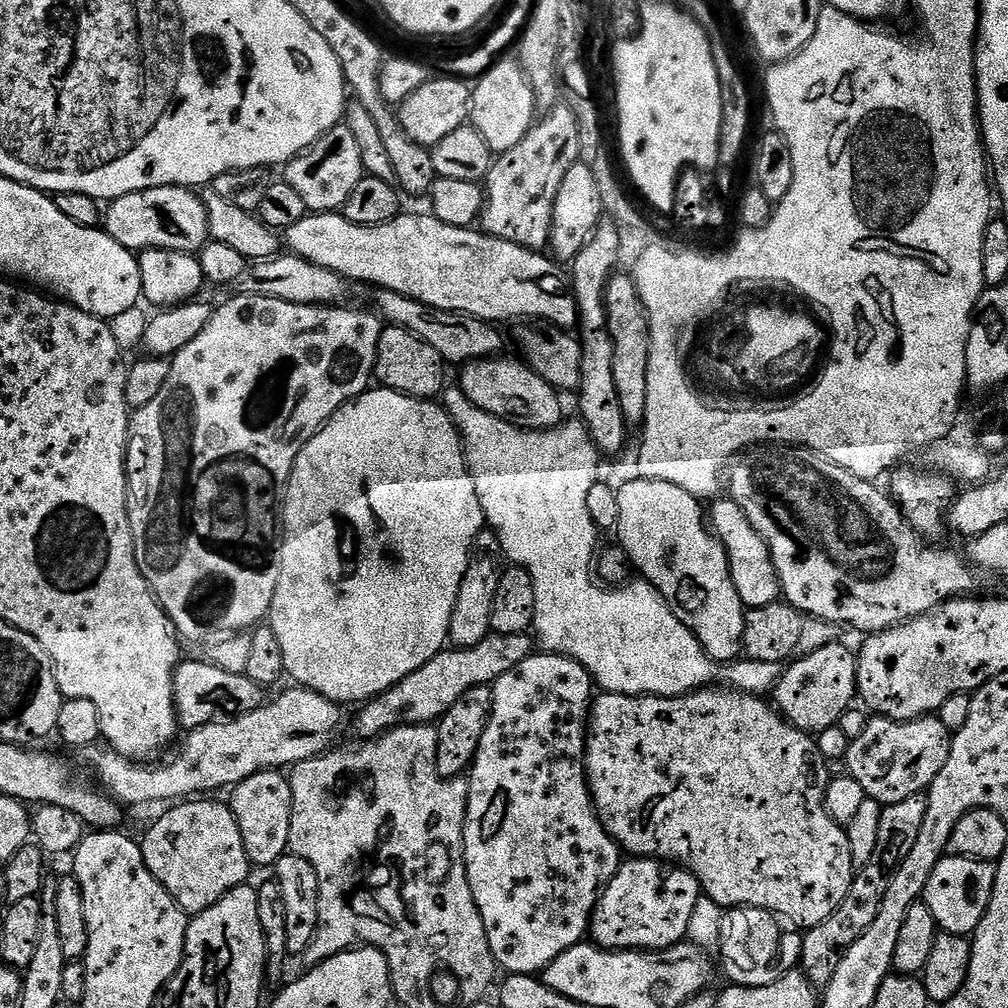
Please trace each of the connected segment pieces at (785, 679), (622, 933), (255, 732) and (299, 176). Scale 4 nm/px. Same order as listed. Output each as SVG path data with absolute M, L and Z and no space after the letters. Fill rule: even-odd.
M837 642L793 659L781 671L780 680L774 689L774 704L780 715L798 730L809 734L819 734L839 725L844 713L853 707L858 696L856 657L857 653L853 649L851 652L843 642Z
M647 858L625 859L596 901L590 925L591 943L597 948L613 950L658 952L661 948L673 948L687 937L690 917L701 895L700 884L694 878L694 874L690 874L682 867Z
M292 686L289 692L273 700L271 697L250 714L191 729L180 753L169 764L148 768L152 766L141 766L117 752L104 750L96 760L98 784L107 795L124 806L152 804L155 800L180 802L201 794L216 794L219 788L231 789L259 772L284 770L311 756L321 755L340 728L340 712L341 705L333 700L322 698L308 688Z
M346 126L331 128L318 143L283 165L282 172L283 183L298 190L312 214L343 209L346 198L350 198L354 186L358 186L366 174L362 166L362 150L358 150L358 142L354 142L354 134L350 134Z

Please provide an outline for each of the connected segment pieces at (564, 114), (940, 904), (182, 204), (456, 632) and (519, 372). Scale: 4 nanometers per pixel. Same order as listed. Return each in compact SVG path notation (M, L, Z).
M557 106L544 121L533 123L532 129L510 150L499 153L492 161L484 193L484 210L479 227L490 236L514 242L523 248L544 250L552 238L552 215L562 178L581 159L580 131L582 123L568 106Z
M951 854L941 858L938 866L934 866L934 874L930 874L930 882L926 882L922 897L930 914L934 914L937 929L971 937L990 906L995 877L996 864L991 860L972 860L968 856Z
M158 186L131 192L111 201L102 212L102 228L122 246L137 254L148 248L199 254L210 242L206 206L188 186Z
M491 530L480 532L478 538L474 538L470 562L466 566L462 586L458 590L458 602L454 602L454 614L450 618L450 630L448 631L451 647L478 646L478 642L485 640L492 632L494 594L498 594L498 582L502 582L505 567L504 551L498 542L496 533Z
M505 358L469 360L459 369L458 387L466 394L468 403L486 410L494 418L505 420L515 428L543 430L554 428L565 419L566 413L560 405L561 393L546 382L527 363Z

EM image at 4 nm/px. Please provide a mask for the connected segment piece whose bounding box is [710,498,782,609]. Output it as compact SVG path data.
M716 498L711 501L710 527L722 542L730 562L730 574L734 578L734 590L742 598L745 609L761 608L777 603L781 599L780 579L774 570L774 562L762 534L750 526L750 518L730 498Z

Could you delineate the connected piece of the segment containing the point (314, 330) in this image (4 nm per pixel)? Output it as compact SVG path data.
M236 294L233 300L226 301L221 308L217 307L215 311L213 311L210 322L206 322L206 330L202 330L202 334L198 334L198 338L194 338L194 342L190 342L182 351L171 357L170 374L166 378L162 390L158 390L157 396L154 397L154 402L146 402L146 406L135 409L135 411L131 413L128 426L128 458L126 467L128 469L128 521L130 522L130 530L134 538L136 561L142 570L142 574L146 578L146 582L151 586L152 592L156 595L160 605L163 606L164 613L168 615L173 629L175 629L183 639L185 636L192 644L206 643L205 645L207 645L209 642L216 642L221 638L235 636L243 633L245 630L251 630L257 627L257 625L267 617L270 609L272 609L274 590L278 586L278 574L280 573L280 557L278 555L278 509L281 507L282 501L288 491L288 480L292 476L294 462L298 458L298 454L306 446L306 442L310 442L310 438L314 438L324 429L330 417L344 404L349 404L350 401L355 400L356 397L361 396L362 393L369 391L370 385L374 380L374 373L376 371L376 347L380 341L382 331L381 317L372 310L369 310L369 312L359 312L356 308L344 307L348 306L341 306L340 304L295 304L294 302L282 302L278 298L258 298L257 296Z

